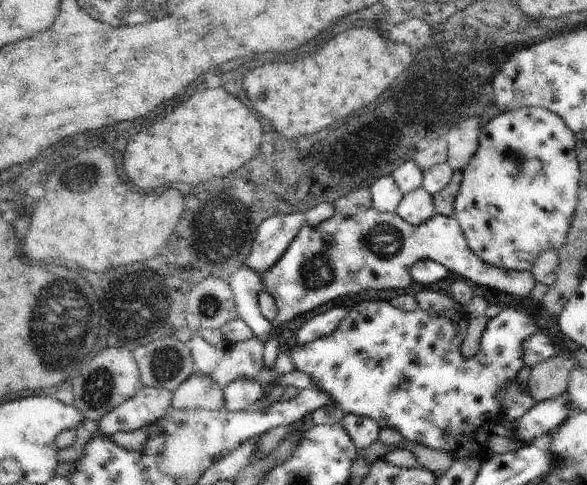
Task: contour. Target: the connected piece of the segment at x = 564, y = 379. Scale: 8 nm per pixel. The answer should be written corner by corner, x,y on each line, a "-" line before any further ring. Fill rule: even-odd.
554,356
536,364
530,370
528,380
528,394
532,396
534,404
556,400
556,396
564,394
568,390
568,376
570,364
564,356

